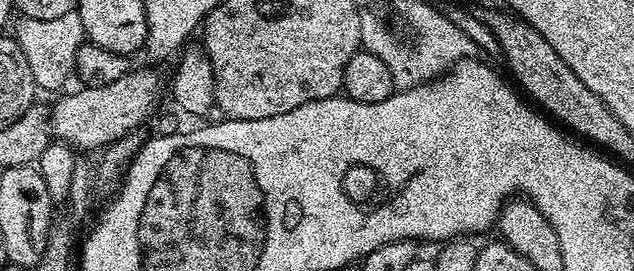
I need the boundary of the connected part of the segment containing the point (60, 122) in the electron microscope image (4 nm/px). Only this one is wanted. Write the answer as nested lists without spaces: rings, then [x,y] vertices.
[[[141,67],[138,71],[130,69],[125,76],[119,77],[117,81],[113,81],[109,85],[82,86],[80,90],[73,91],[70,95],[63,96],[57,104],[52,104],[49,113],[49,130],[58,140],[68,143],[78,152],[93,151],[96,147],[104,149],[109,144],[116,143],[117,140],[134,134],[138,130],[136,127],[149,114],[151,114],[150,116],[154,114],[153,106],[157,103],[157,75],[149,67]]]

